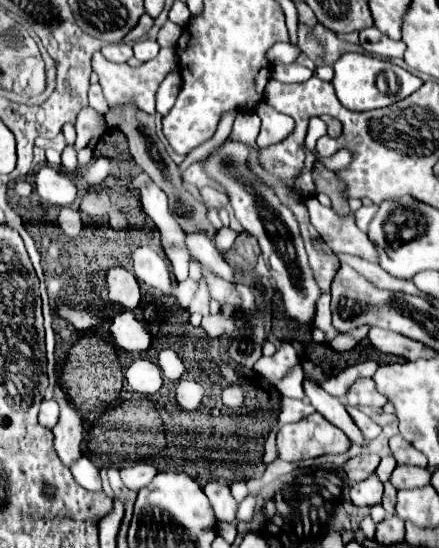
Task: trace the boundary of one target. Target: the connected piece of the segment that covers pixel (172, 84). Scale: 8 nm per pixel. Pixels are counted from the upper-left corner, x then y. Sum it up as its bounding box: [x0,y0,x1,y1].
[156,73,180,115]

